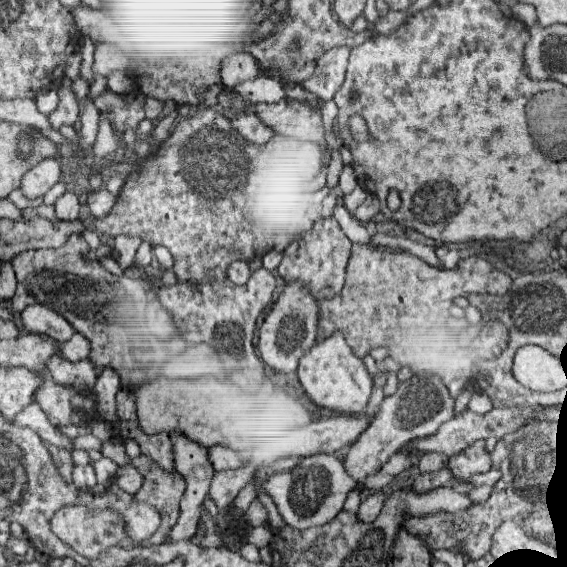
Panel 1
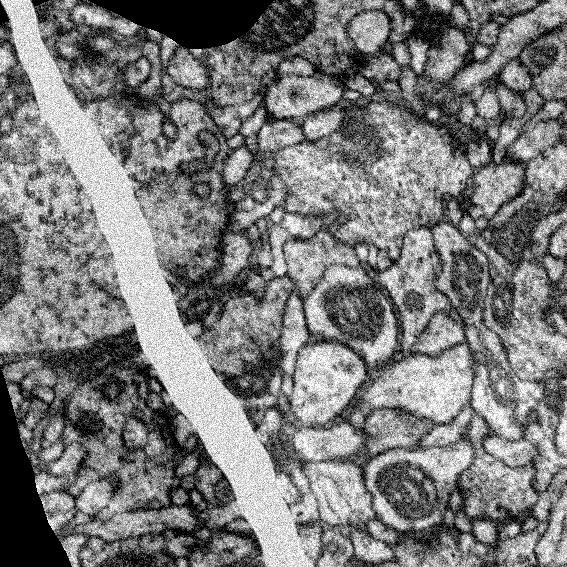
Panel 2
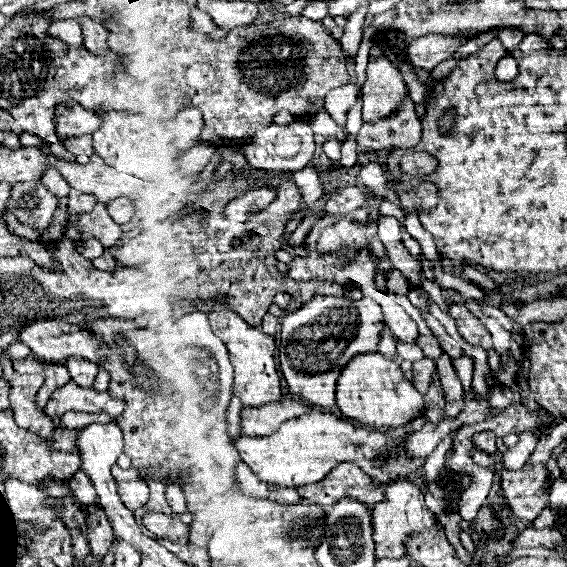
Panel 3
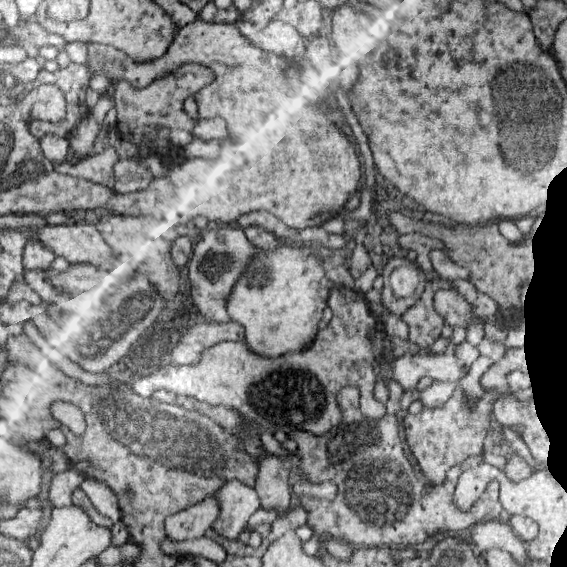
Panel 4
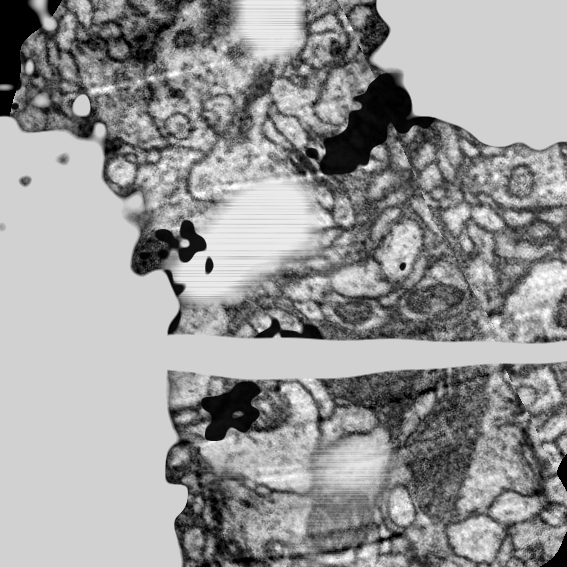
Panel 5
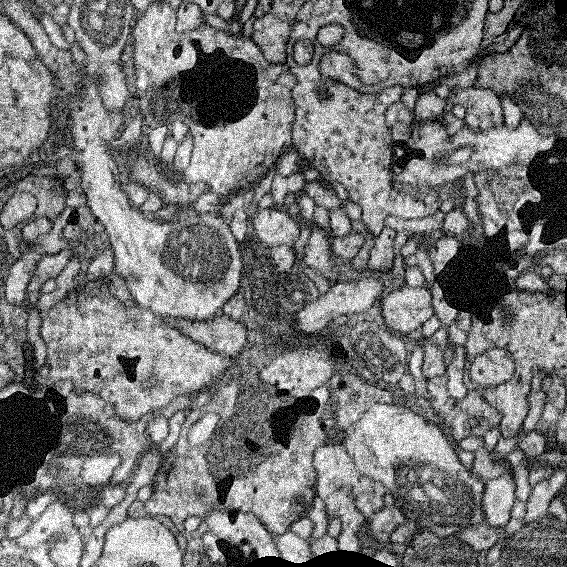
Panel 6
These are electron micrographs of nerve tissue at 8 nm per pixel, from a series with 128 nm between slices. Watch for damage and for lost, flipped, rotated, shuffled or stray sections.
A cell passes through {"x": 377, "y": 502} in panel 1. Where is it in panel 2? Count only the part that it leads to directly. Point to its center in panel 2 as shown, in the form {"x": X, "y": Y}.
{"x": 368, "y": 551}

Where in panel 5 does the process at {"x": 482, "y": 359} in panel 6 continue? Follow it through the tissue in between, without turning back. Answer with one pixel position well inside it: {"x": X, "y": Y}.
{"x": 520, "y": 178}

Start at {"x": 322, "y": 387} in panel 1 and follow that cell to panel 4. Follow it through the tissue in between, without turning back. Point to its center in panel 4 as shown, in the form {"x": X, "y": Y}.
{"x": 279, "y": 299}

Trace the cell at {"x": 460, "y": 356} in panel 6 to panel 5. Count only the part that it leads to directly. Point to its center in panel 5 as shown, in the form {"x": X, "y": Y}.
{"x": 515, "y": 218}

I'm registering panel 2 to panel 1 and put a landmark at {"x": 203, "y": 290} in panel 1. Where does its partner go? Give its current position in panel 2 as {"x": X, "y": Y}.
{"x": 422, "y": 257}

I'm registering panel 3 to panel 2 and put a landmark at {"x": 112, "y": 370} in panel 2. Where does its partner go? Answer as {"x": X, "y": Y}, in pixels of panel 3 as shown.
{"x": 539, "y": 305}

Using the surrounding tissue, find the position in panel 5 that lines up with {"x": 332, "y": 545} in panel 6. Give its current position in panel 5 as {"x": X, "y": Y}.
{"x": 558, "y": 438}

